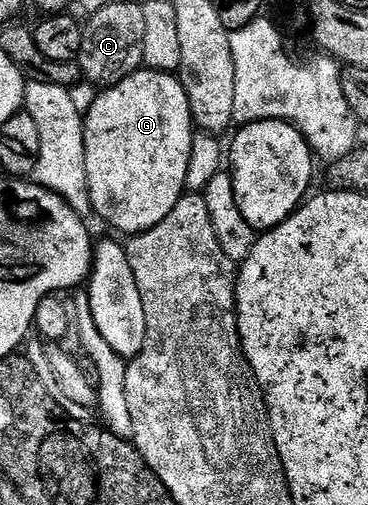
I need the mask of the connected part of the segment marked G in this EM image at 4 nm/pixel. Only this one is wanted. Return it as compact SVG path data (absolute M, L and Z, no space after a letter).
M140 68L100 94L83 119L91 209L126 236L142 234L161 224L185 193L193 137L187 93L174 73Z

